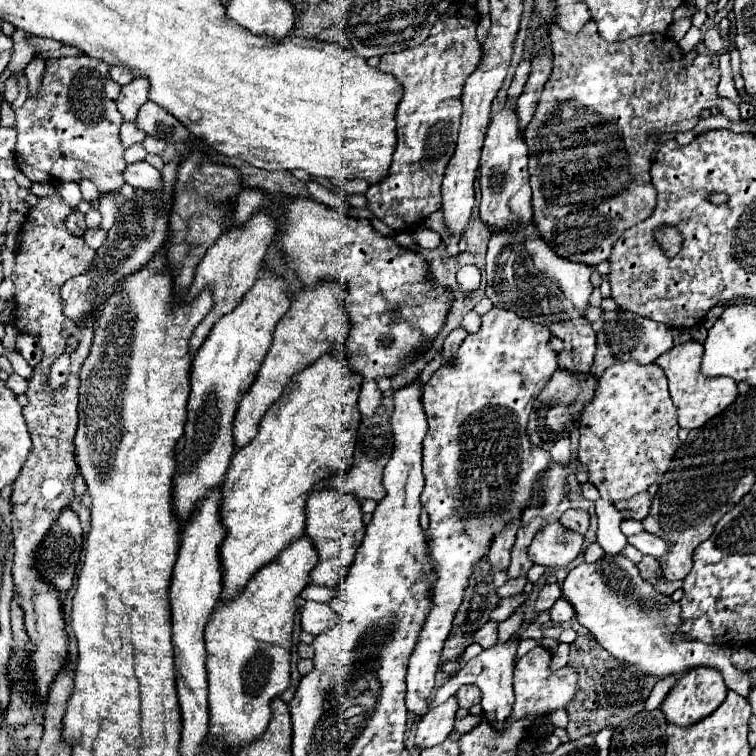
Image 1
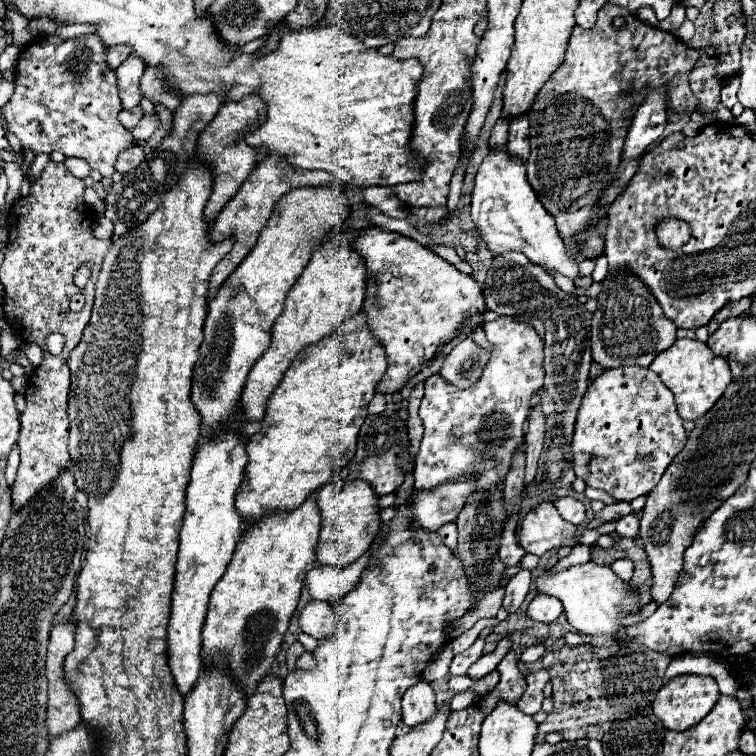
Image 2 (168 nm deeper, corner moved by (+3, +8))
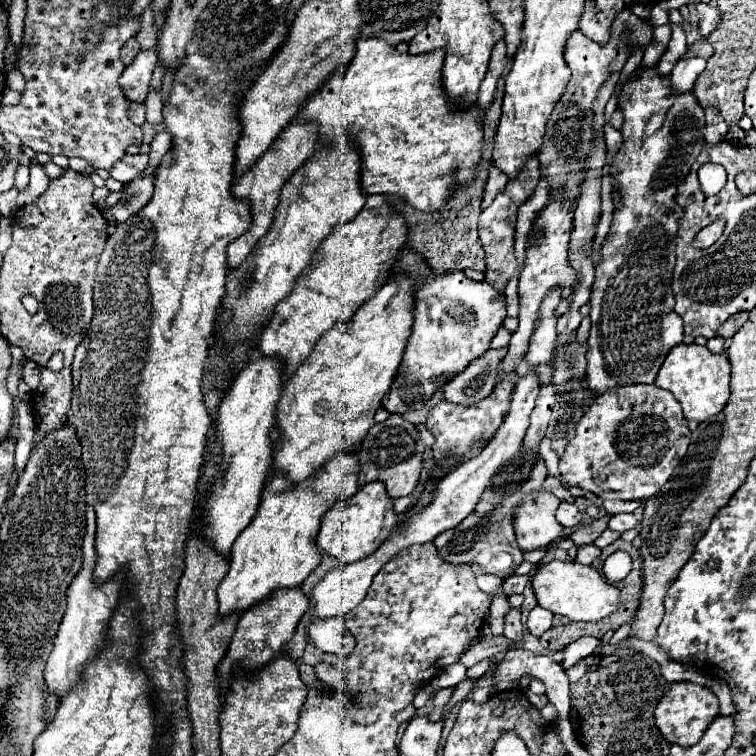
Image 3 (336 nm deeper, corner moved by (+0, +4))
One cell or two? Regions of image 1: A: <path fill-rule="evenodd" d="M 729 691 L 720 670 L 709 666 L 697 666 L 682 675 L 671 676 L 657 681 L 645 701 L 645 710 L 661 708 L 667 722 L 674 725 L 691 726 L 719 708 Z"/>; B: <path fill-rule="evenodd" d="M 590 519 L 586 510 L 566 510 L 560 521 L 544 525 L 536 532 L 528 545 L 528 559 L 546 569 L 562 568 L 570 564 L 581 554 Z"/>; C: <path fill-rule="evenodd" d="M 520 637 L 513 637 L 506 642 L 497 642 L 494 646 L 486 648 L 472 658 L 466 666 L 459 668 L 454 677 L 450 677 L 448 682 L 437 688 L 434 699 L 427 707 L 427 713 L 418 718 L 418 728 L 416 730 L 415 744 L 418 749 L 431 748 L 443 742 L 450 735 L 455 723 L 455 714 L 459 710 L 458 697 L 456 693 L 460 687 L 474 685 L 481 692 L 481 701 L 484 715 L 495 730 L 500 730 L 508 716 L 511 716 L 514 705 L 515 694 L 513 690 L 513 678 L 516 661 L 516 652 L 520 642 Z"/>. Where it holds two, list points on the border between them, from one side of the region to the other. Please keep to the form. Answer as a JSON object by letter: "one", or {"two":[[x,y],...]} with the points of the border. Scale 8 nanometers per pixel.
{"A":{"two":[[679,675],[668,691],[659,707]]},"B":{"two":[[559,523],[571,529],[583,535]]},"C":{"two":[[454,695],[440,703],[427,711]]}}

